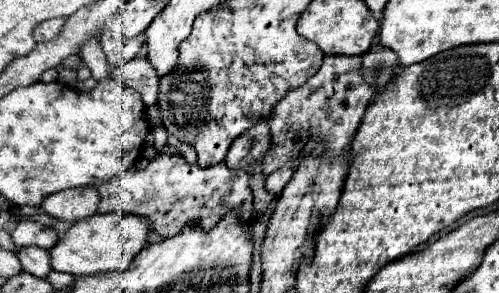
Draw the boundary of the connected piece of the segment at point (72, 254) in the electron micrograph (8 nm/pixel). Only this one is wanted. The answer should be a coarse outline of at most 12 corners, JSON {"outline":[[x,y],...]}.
{"outline":[[94,214],[50,250],[58,272],[126,270],[148,244],[142,216]]}

